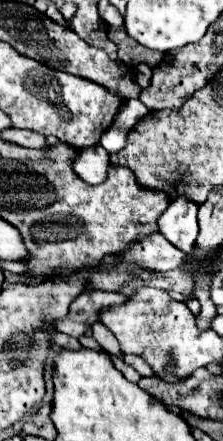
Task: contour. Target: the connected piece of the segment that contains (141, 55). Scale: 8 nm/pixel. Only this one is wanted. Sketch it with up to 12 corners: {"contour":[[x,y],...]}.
{"contour":[[110,28],[108,38],[118,46],[118,58],[130,68],[146,62],[160,64],[162,54],[146,50],[124,28]]}

